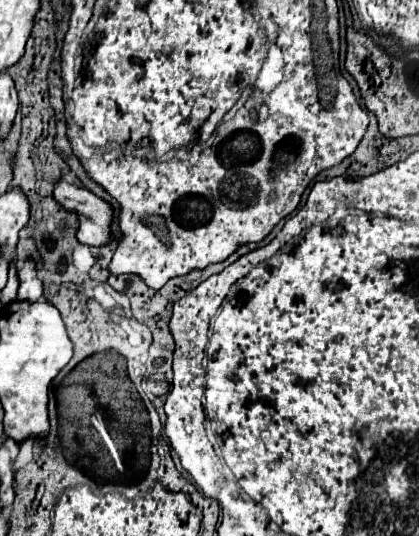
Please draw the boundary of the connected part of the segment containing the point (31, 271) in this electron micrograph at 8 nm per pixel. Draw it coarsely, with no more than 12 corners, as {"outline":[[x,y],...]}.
{"outline":[[26,259],[18,271],[20,301],[42,297],[42,281],[38,279],[36,261]]}

